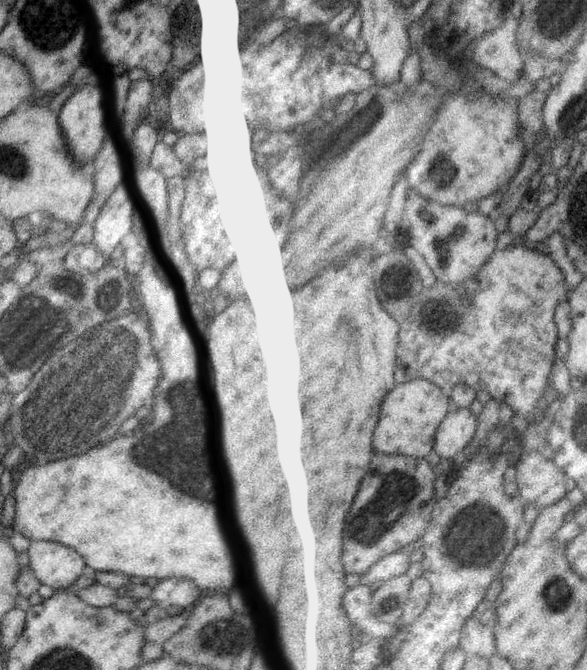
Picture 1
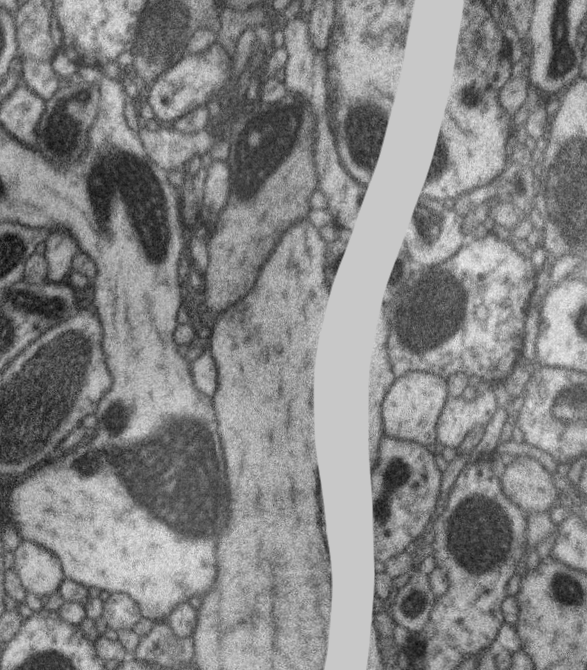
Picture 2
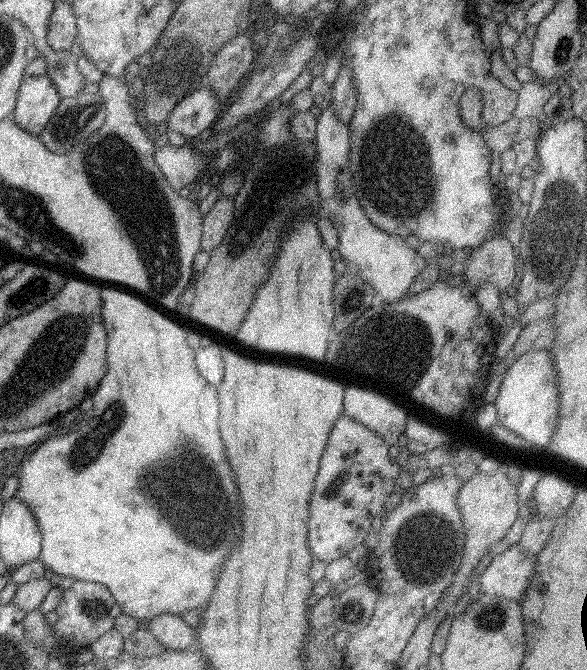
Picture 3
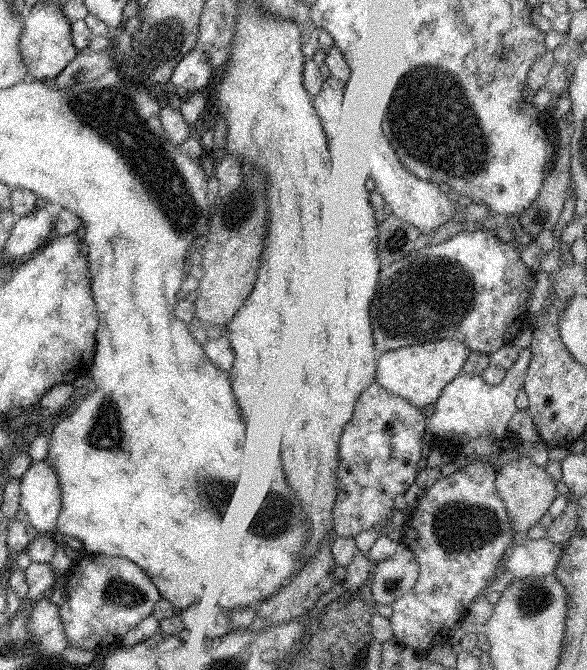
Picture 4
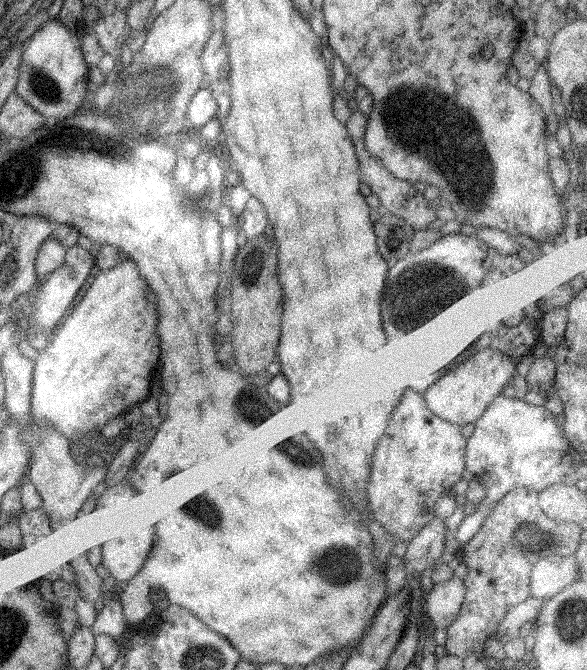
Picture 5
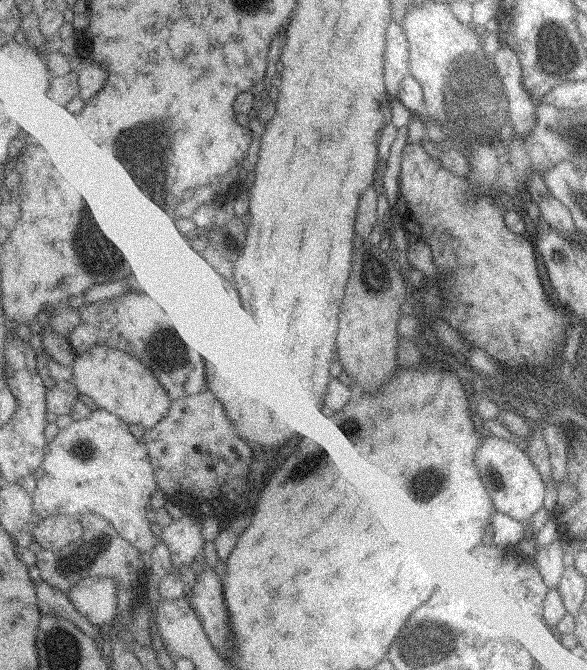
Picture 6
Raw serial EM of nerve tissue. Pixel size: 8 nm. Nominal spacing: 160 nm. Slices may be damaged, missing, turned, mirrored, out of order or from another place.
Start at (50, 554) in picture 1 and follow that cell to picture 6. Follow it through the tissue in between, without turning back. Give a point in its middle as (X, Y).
(514, 488)

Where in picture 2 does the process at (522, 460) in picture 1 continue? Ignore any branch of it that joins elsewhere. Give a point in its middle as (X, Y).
(528, 485)

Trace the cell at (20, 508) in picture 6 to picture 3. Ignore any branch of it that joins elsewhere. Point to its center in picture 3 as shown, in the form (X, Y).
(554, 493)

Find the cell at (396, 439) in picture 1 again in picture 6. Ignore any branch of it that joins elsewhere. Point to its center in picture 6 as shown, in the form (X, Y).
(114, 381)

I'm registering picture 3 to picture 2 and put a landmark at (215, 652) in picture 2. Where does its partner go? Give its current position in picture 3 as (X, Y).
(201, 652)

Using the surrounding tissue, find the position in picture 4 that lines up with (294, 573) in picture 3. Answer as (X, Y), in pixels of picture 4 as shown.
(333, 549)

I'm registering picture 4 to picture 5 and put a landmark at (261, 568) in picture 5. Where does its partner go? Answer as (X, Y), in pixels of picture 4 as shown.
(188, 515)

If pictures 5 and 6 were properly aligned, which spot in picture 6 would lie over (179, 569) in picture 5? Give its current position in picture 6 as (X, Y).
(475, 524)

